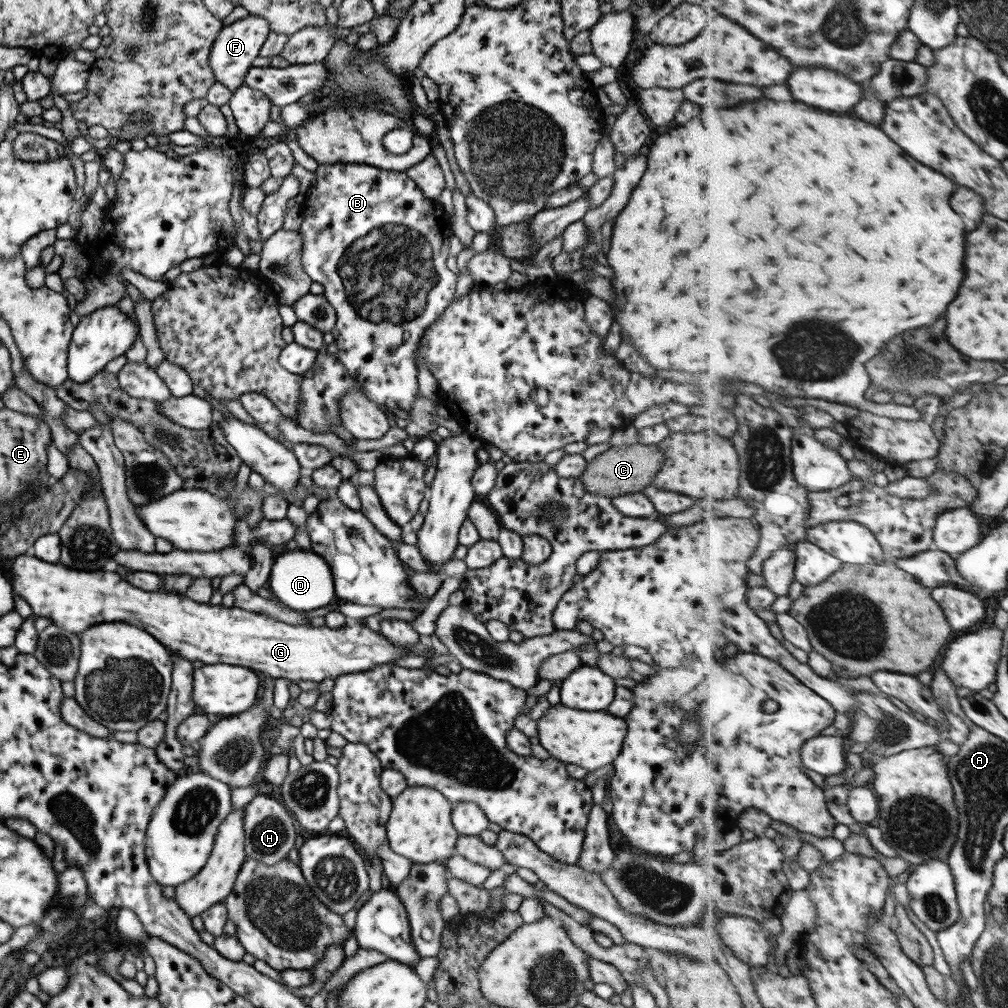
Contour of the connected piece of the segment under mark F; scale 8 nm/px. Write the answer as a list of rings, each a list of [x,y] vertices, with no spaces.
[[[247,15],[223,26],[217,33],[208,56],[208,66],[215,80],[231,92],[243,85],[245,73],[251,69],[251,62],[258,56],[269,31],[268,22],[257,15]]]

